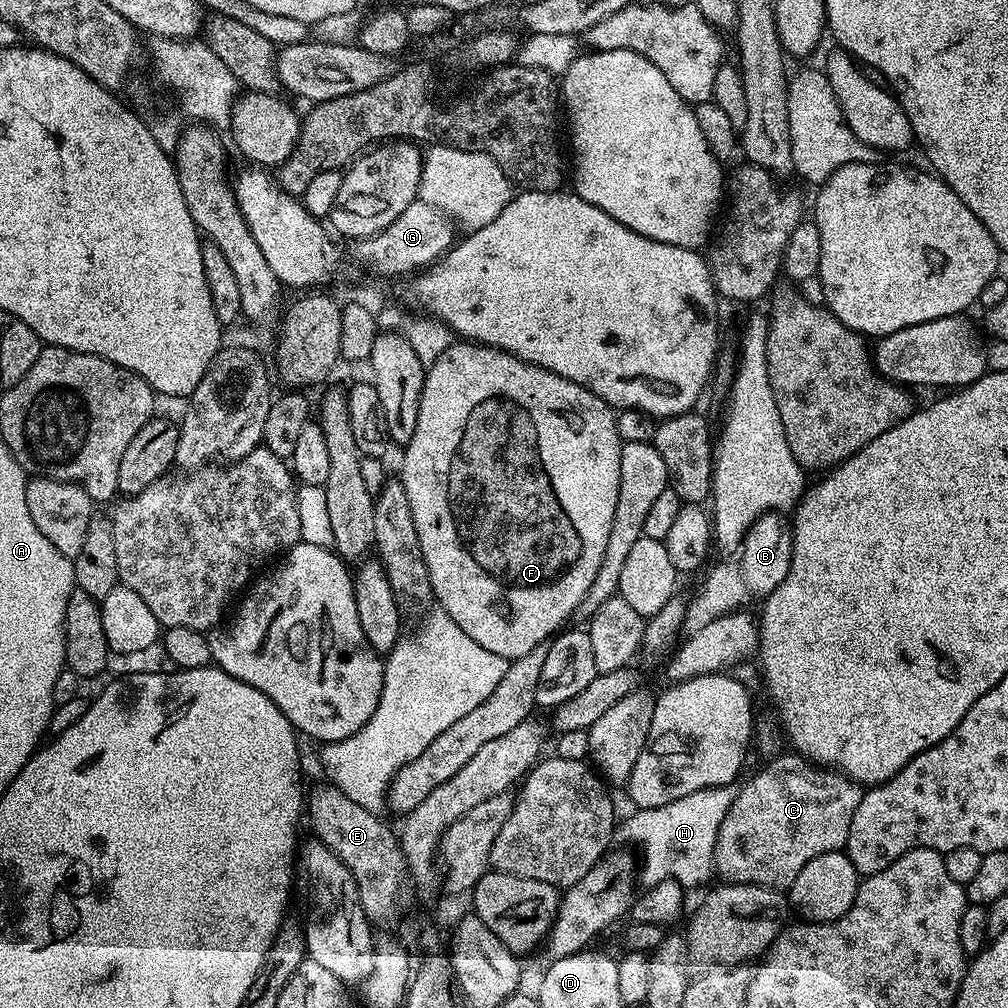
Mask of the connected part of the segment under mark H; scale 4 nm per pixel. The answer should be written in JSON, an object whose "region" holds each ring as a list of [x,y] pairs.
{"region":[[[739,783],[727,784],[694,790],[694,794],[686,794],[686,798],[678,798],[666,806],[633,811],[633,816],[624,825],[619,825],[618,836],[640,847],[639,879],[648,886],[673,880],[685,890],[713,879],[718,830],[722,818],[726,818],[726,810],[734,806],[734,798],[739,792]]]}

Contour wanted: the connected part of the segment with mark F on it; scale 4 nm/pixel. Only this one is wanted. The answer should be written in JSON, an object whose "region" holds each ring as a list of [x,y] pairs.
{"region":[[[454,342],[442,358],[427,365],[418,406],[418,426],[414,426],[414,438],[403,447],[404,461],[400,464],[398,479],[406,490],[406,498],[410,498],[410,514],[414,514],[414,530],[418,530],[418,546],[422,546],[422,558],[426,558],[435,603],[450,614],[478,646],[511,662],[522,658],[522,654],[530,654],[534,646],[551,641],[567,625],[564,623],[577,615],[580,603],[598,574],[598,566],[602,566],[606,542],[610,539],[610,522],[614,522],[614,506],[618,506],[621,443],[612,405],[573,380],[562,378],[542,366],[528,364],[500,348]]]}

